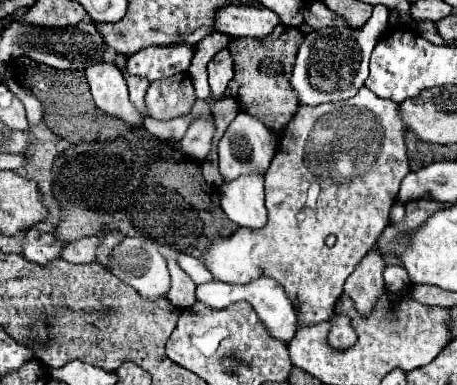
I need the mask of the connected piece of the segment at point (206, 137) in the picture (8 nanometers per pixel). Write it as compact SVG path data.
M194 120L188 128L188 132L184 134L184 138L180 140L180 146L184 150L184 154L188 158L192 158L196 164L200 164L208 150L210 150L210 142L212 142L212 136L214 136L214 122L210 120Z

